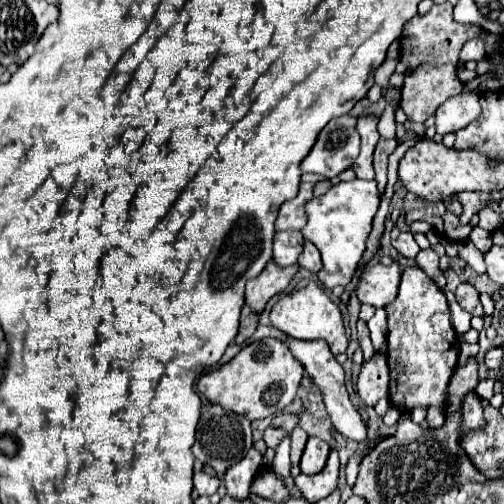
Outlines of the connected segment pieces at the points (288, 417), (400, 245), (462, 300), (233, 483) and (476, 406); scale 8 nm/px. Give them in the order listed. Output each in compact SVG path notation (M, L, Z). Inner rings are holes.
M281 413L277 415L273 421L271 421L273 427L279 427L279 429L285 429L287 433L293 431L293 427L297 425L297 415L291 415L291 413Z
M401 233L401 235L393 241L393 247L395 247L403 257L411 257L411 259L419 253L419 245L415 243L413 233Z
M461 283L455 291L455 297L459 301L459 305L471 313L471 315L483 315L483 307L481 307L481 301L479 301L479 291L471 285L471 283Z
M251 447L239 463L235 463L233 467L229 467L229 471L225 471L227 495L235 499L249 497L249 485L253 481L253 475L257 475L259 465L261 465L261 453L257 453L257 449Z
M469 391L469 395L465 395L465 399L461 401L461 427L459 427L459 441L463 441L463 437L469 431L477 431L485 427L485 417L483 417L483 405L481 405L481 397L475 391Z

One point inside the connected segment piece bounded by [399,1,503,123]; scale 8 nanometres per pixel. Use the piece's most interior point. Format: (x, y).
(430, 45)

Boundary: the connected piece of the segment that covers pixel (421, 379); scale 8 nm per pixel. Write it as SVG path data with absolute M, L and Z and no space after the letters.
M407 267L401 275L399 295L387 307L387 361L391 369L389 399L393 407L407 413L415 407L441 407L447 413L447 385L459 361L459 337L451 325L445 293L419 267Z

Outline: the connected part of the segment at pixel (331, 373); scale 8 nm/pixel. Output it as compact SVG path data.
M287 337L287 345L291 347L293 357L303 363L303 367L311 375L313 383L321 389L323 401L325 401L325 407L327 407L327 413L331 417L333 427L343 437L349 437L349 439L353 439L357 443L363 443L367 439L367 427L365 427L359 411L349 401L349 395L347 395L347 389L345 389L345 379L343 379L343 367L335 361L335 357L329 351L327 343L321 343L321 339L317 339L317 341L299 341L299 339L289 339Z

